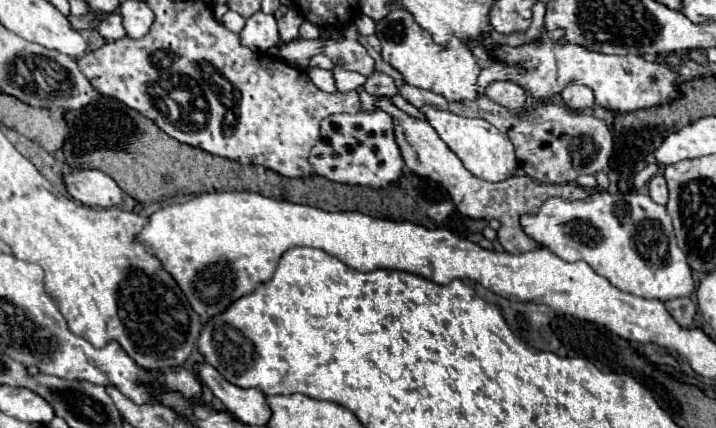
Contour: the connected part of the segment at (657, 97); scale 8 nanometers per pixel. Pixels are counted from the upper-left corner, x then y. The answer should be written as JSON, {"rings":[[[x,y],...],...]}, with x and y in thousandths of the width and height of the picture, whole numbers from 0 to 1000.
{"rings":[[[756,77],[756,96],[742,105],[694,105],[691,143],[730,152],[736,171],[716,189],[730,208],[739,208],[747,231],[770,231],[775,217],[784,217],[792,194],[825,203],[834,245],[867,264],[912,250],[946,227],[946,175],[937,171],[929,147],[906,147],[892,129],[842,129],[809,105],[784,105],[772,96],[770,77]]]}

